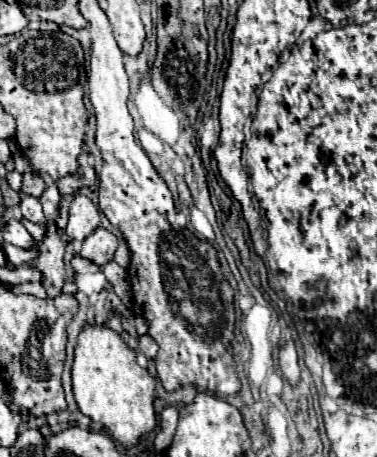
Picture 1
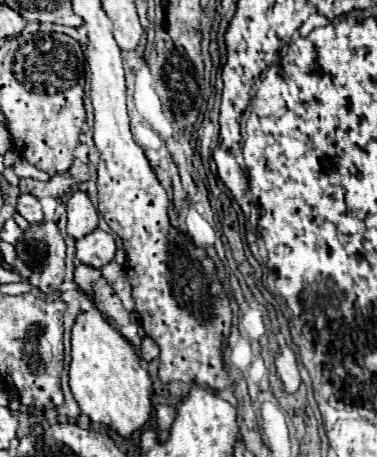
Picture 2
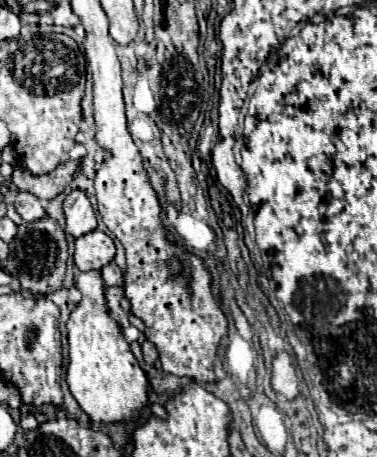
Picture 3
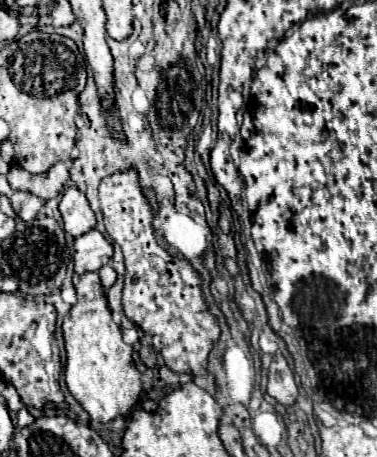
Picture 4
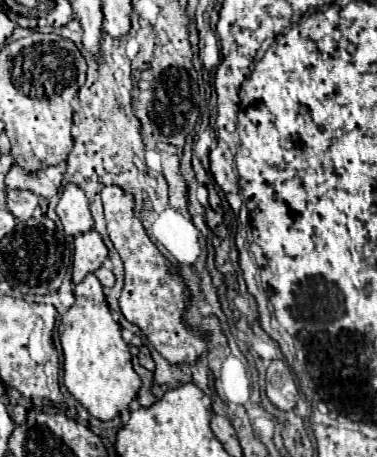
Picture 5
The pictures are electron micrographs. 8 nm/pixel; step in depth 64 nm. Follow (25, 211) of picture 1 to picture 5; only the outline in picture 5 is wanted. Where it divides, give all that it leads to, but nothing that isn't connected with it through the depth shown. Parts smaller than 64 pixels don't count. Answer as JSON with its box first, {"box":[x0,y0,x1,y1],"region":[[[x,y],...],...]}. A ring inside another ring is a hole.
{"box":[8,190,40,220],"region":[[[8,190],[8,210],[16,220],[28,220],[38,204],[40,198],[28,190]]]}

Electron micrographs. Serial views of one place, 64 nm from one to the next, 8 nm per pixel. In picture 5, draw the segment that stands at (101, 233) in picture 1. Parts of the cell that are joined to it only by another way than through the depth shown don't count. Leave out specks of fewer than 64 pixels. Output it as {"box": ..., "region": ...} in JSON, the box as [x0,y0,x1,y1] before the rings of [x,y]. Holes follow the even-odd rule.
{"box":[72,230,108,284],"region":[[[96,230],[80,234],[74,238],[74,270],[72,282],[78,284],[86,274],[98,270],[108,256],[108,248]]]}

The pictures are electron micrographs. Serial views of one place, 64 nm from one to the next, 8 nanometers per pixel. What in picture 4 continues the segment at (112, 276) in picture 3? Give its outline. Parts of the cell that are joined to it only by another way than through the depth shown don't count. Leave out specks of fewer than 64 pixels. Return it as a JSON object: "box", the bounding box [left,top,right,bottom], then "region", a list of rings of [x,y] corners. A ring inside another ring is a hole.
{"box":[98,266,118,288],"region":[[[102,266],[98,274],[100,274],[100,280],[102,280],[102,286],[104,288],[110,288],[116,282],[116,276],[118,276],[112,266]]]}

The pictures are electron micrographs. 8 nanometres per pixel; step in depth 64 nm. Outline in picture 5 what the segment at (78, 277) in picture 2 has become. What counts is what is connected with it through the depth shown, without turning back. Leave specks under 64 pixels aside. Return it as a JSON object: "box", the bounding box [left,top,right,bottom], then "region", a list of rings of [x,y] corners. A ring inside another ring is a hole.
{"box":[58,274,142,422],"region":[[[88,274],[74,286],[74,296],[74,306],[58,326],[64,352],[64,386],[94,418],[106,422],[130,406],[142,382],[132,368],[132,354],[120,336],[120,326],[112,320],[100,280]]]}

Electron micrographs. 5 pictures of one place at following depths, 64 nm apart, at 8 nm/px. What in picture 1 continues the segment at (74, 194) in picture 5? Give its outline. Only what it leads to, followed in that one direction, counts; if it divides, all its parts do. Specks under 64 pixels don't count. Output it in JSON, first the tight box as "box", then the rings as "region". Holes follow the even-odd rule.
{"box":[66,194,100,242],"region":[[[76,194],[70,204],[70,220],[66,226],[66,234],[78,242],[84,242],[98,226],[100,212],[94,202],[84,194]]]}

